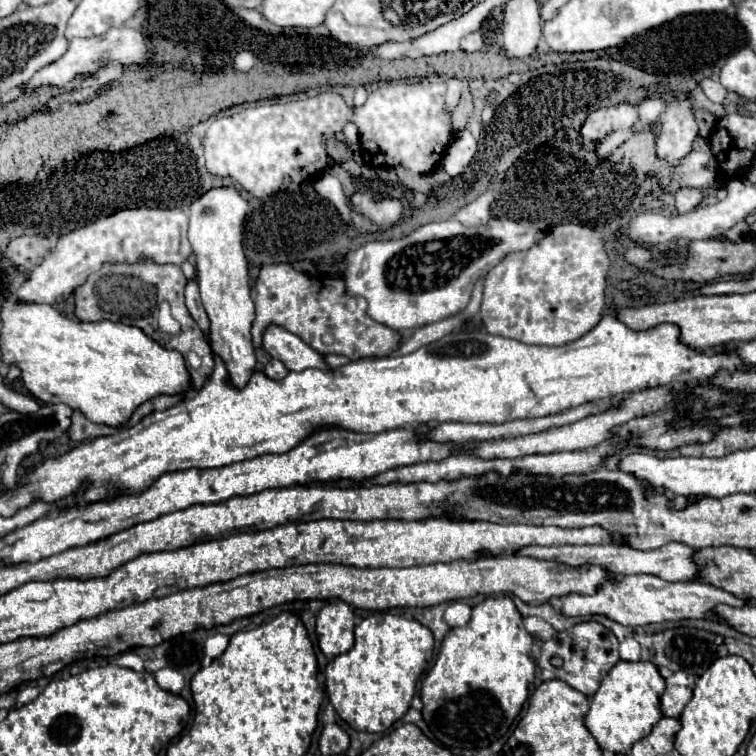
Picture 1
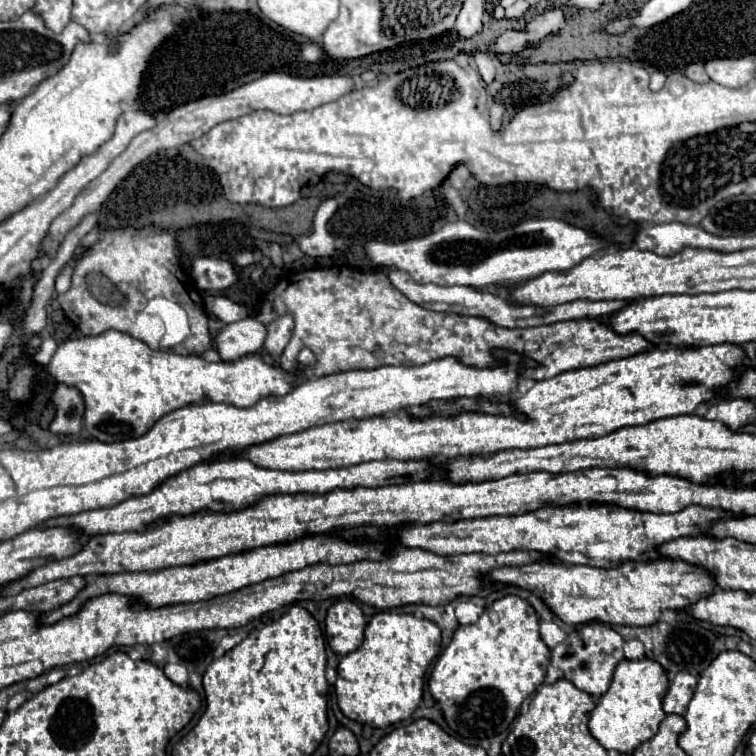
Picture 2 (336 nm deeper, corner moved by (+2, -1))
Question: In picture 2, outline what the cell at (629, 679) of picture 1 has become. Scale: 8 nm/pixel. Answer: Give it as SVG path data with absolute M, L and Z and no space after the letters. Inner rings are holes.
M624 659L622 663L618 663L614 671L610 689L598 699L590 715L590 721L588 721L590 733L604 749L632 753L638 745L642 745L644 741L656 735L660 721L666 717L662 709L662 699L666 691L668 691L668 677L658 661Z

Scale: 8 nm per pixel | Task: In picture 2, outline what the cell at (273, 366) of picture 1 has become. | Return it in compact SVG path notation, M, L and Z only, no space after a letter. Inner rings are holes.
M284 315L284 317L278 317L276 321L272 321L266 329L268 329L268 337L266 337L266 343L264 343L264 351L278 359L286 347L286 343L290 341L290 335L292 335L292 327L294 327L294 321L290 315Z

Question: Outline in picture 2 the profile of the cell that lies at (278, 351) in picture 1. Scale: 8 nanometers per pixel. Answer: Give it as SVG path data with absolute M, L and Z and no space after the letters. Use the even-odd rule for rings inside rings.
M246 317L226 325L216 337L216 349L224 361L236 361L244 355L258 353L266 339L266 325Z

